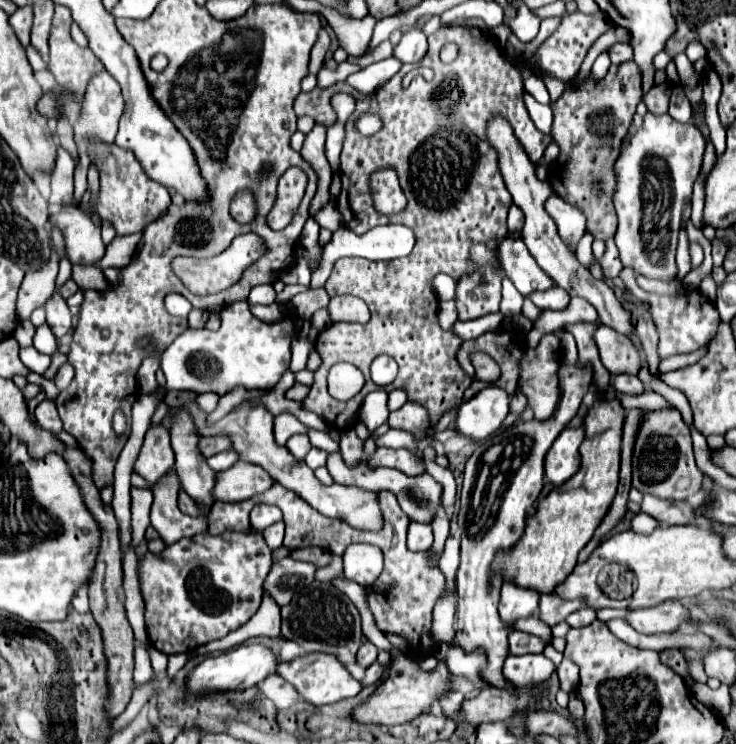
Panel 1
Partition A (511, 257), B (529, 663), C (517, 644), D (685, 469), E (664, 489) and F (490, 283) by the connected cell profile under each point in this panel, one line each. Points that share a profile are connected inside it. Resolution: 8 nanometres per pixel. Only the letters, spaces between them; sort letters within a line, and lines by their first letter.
A
B
C
D E
F

